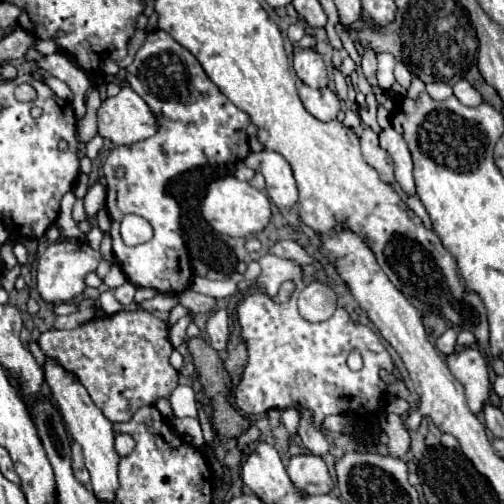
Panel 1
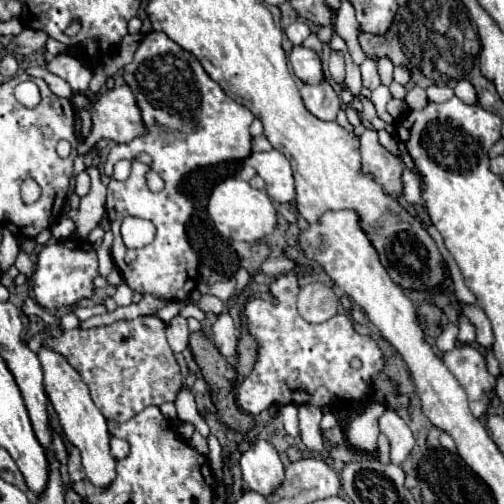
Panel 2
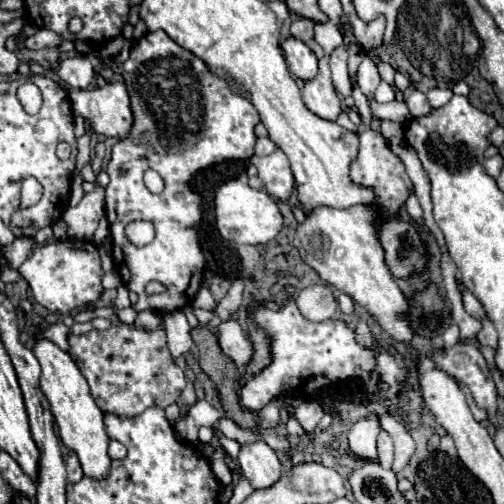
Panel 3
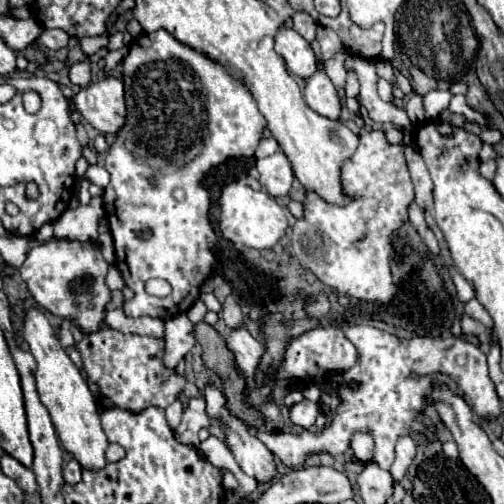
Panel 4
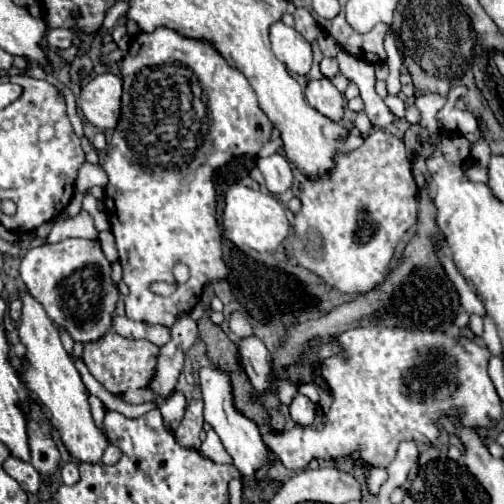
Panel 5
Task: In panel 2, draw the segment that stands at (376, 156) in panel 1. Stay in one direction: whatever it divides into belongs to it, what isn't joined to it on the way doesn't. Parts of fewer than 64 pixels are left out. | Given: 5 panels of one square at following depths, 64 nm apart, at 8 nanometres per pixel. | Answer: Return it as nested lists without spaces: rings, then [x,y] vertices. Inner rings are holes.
[[[364,130],[360,136],[360,154],[362,154],[362,172],[370,174],[388,196],[402,196],[402,162],[394,158],[380,142],[376,130]]]

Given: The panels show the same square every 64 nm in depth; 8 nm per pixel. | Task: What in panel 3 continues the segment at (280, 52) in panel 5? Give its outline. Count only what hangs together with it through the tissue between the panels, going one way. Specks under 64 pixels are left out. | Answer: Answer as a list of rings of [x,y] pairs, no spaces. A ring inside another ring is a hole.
[[[288,36],[286,40],[280,42],[280,48],[284,52],[284,58],[288,56],[286,64],[294,76],[298,76],[300,80],[312,80],[316,76],[318,60],[302,40]]]

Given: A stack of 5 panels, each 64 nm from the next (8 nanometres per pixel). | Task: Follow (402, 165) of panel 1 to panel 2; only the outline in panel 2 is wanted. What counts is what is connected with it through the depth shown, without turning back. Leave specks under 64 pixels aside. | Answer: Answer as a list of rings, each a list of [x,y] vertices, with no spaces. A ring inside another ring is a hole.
[[[404,170],[404,198],[410,206],[416,206],[422,202],[422,196],[420,196],[420,184],[416,180],[416,176],[410,172],[410,170]]]

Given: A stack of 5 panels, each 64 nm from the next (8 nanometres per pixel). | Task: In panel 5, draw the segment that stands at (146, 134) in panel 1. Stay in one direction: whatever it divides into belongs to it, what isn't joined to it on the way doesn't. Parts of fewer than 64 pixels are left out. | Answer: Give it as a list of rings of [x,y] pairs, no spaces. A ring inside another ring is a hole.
[[[110,72],[94,76],[82,86],[78,106],[90,124],[100,130],[114,128],[120,118],[122,80]]]

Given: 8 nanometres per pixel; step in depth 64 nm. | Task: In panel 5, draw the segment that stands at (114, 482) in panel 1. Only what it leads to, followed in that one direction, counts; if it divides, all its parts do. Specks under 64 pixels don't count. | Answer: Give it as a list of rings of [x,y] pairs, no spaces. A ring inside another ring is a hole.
[[[22,290],[18,294],[22,300],[22,318],[20,318],[20,326],[18,326],[18,336],[20,336],[20,342],[26,346],[26,354],[20,362],[14,364],[16,374],[22,382],[22,386],[34,398],[40,398],[40,402],[48,408],[52,428],[60,432],[60,438],[66,444],[68,452],[78,462],[100,464],[100,458],[102,458],[104,448],[108,446],[108,440],[94,424],[94,418],[90,414],[90,404],[86,398],[86,386],[84,386],[76,366],[72,364],[68,352],[64,350],[60,334],[58,334],[56,326],[50,322],[42,304],[34,296],[30,296],[26,290]]]

